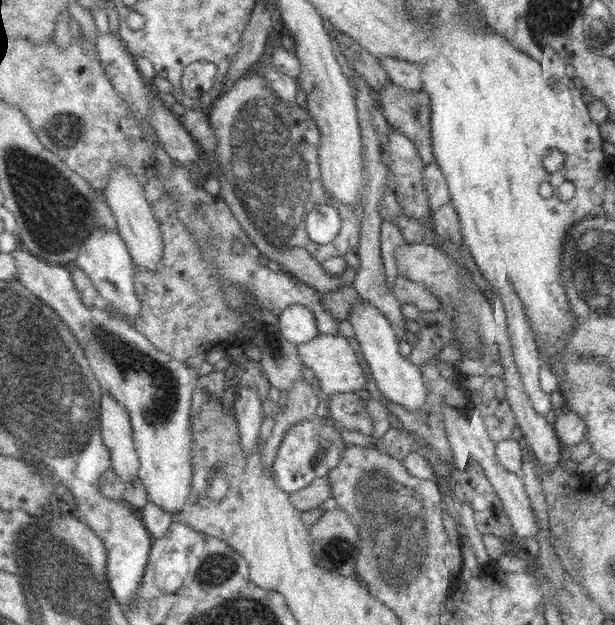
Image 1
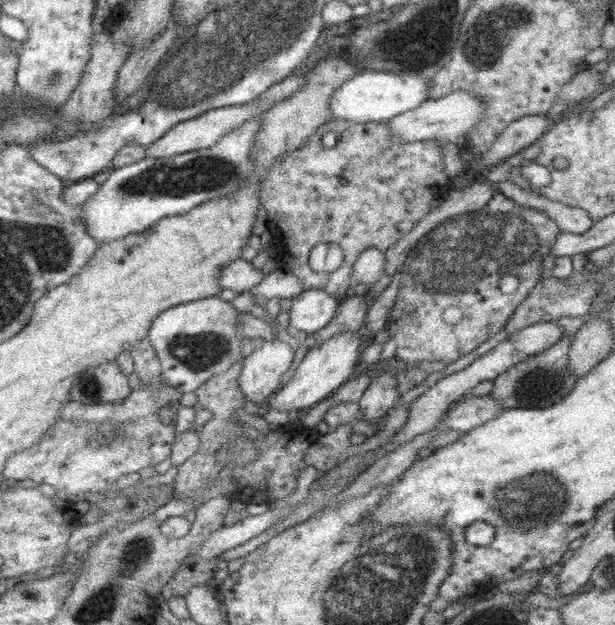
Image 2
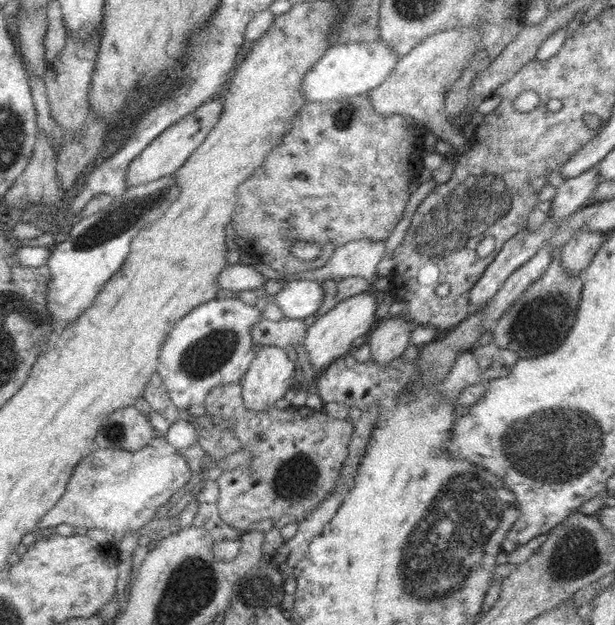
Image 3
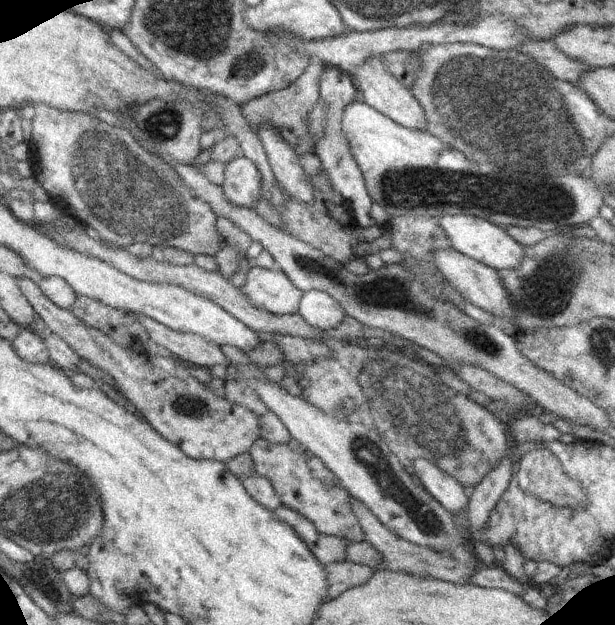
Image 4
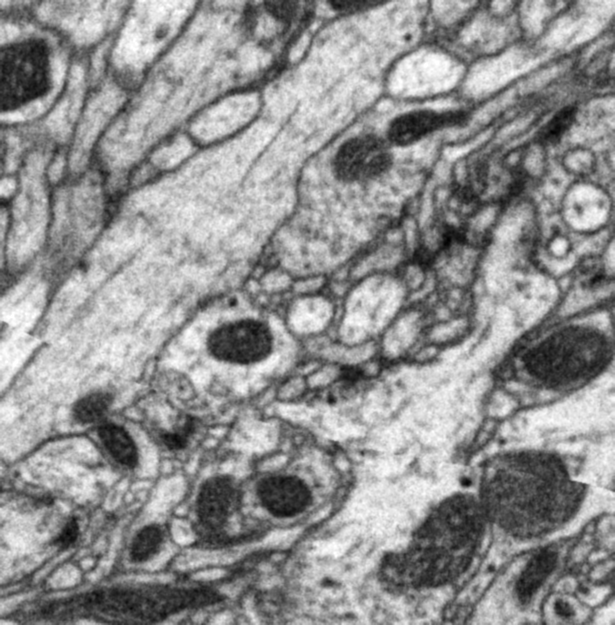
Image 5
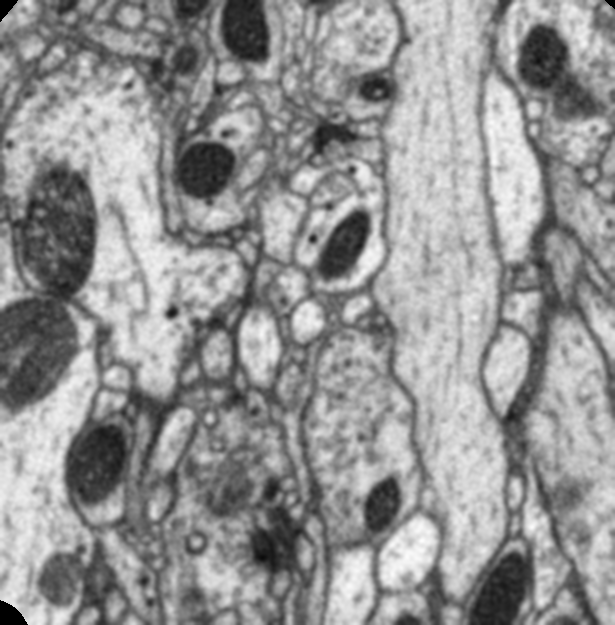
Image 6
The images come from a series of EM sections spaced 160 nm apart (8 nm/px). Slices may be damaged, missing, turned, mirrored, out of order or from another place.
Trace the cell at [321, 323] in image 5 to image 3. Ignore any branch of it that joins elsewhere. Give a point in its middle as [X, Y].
[300, 299]

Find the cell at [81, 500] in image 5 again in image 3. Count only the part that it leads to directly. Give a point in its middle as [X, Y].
[117, 490]

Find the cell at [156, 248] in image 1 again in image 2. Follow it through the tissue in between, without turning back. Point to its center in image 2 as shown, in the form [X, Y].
[447, 120]

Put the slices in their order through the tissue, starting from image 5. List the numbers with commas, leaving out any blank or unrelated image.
5, 6, 3, 2, 1, 4

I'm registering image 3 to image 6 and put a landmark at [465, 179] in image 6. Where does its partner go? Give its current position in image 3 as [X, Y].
[103, 325]

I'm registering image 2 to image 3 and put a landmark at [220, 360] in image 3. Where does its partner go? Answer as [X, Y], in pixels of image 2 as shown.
[221, 356]

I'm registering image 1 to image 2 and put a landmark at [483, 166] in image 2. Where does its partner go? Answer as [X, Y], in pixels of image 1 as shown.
[179, 136]

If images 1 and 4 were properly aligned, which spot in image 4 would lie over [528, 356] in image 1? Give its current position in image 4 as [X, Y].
[95, 387]

